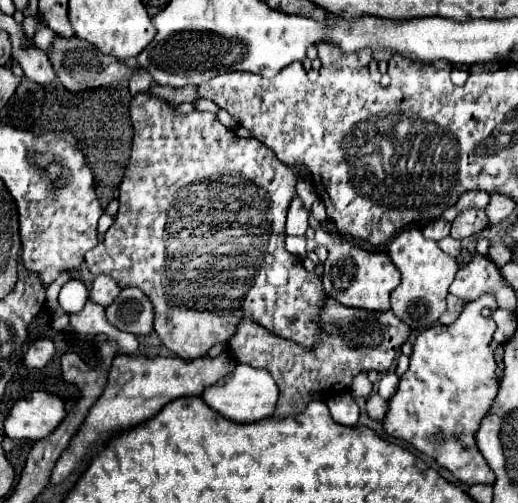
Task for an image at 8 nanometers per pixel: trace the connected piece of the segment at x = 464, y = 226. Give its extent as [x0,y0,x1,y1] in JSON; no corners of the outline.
[450,209,488,241]

